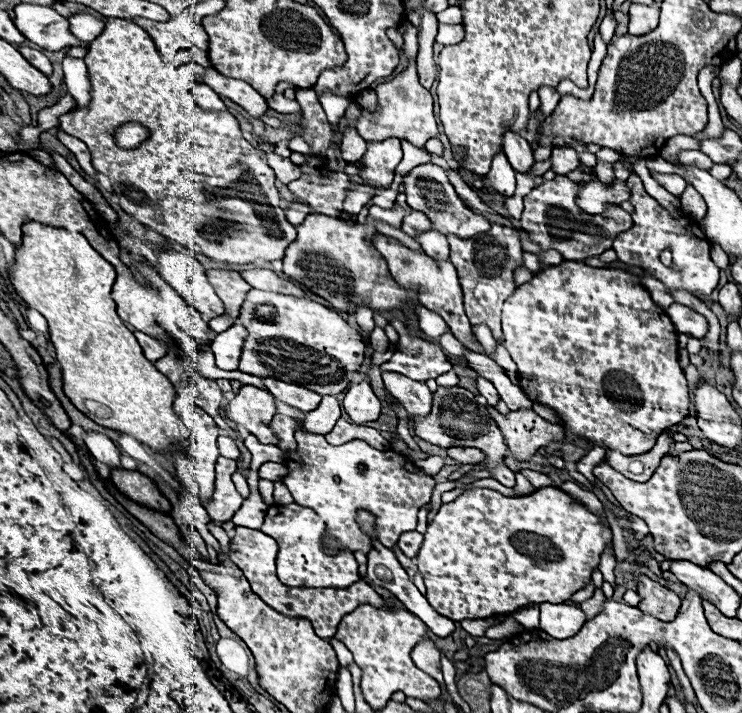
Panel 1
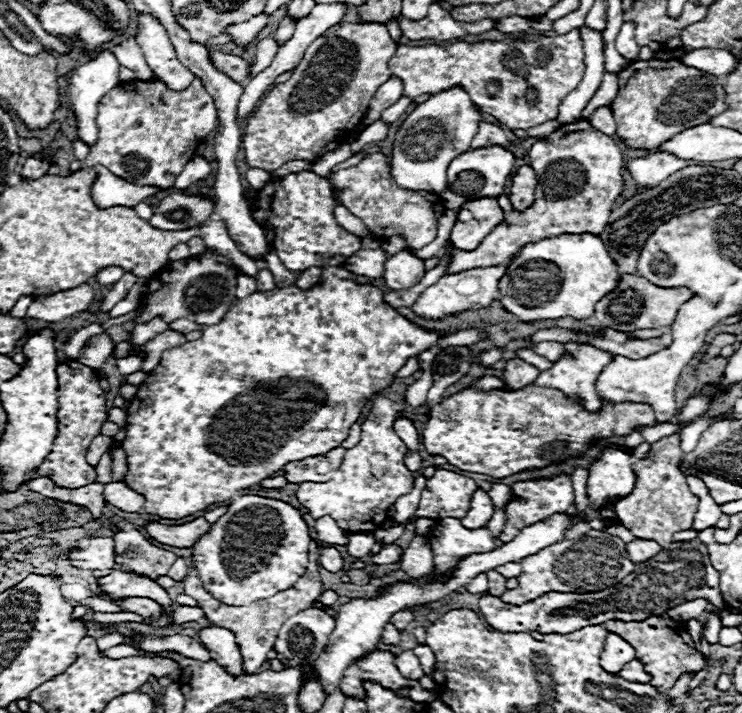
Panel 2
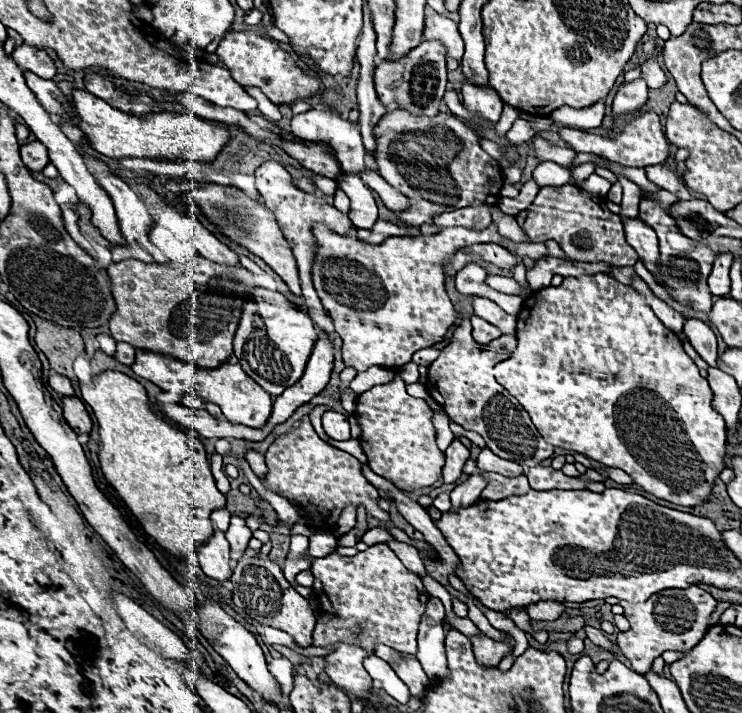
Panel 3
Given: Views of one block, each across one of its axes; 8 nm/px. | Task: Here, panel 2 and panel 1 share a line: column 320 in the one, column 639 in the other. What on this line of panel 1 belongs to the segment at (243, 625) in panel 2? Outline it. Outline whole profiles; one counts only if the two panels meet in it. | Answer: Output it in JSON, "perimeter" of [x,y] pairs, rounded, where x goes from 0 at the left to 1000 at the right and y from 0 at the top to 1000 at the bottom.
{"perimeter":[[[863,808],[860,833],[865,839],[860,853],[868,861],[876,861],[892,872],[906,872],[911,867],[916,853],[916,839],[906,827],[889,822],[887,816],[879,816],[873,808]]]}

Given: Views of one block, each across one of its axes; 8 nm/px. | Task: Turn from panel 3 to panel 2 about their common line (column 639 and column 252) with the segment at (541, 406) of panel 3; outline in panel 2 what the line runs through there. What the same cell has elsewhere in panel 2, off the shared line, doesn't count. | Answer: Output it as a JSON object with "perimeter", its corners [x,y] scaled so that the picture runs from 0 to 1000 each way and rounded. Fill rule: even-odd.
{"perimeter":[[[453,387],[434,390],[415,407],[394,398],[315,421],[302,446],[291,457],[280,457],[270,477],[221,494],[216,511],[186,541],[173,569],[167,614],[173,668],[167,676],[194,693],[194,715],[216,727],[245,727],[283,707],[299,707],[318,687],[364,670],[388,648],[458,626],[466,614],[456,614],[456,609],[469,609],[499,555],[523,544],[550,502],[582,488],[590,477],[593,466],[553,452],[520,426],[512,404]],[[340,600],[361,600],[369,612],[334,612],[332,606]],[[431,603],[447,606],[450,614],[423,614]]]}

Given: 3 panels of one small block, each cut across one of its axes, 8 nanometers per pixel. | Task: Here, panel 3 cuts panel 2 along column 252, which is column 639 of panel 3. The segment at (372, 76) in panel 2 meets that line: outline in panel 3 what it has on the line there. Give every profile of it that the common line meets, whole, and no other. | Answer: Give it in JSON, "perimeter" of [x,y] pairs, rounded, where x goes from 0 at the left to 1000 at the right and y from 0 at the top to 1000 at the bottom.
{"perimeter":[[[881,154],[860,157],[827,191],[809,191],[809,188],[798,188],[792,182],[765,180],[765,177],[755,180],[752,191],[757,199],[763,199],[765,208],[771,208],[776,213],[803,216],[803,219],[811,219],[822,227],[833,227],[838,233],[852,233],[852,236],[871,236],[876,230],[889,230],[903,219],[903,199],[898,196],[898,191],[892,185],[892,174],[887,168],[887,160]]]}

